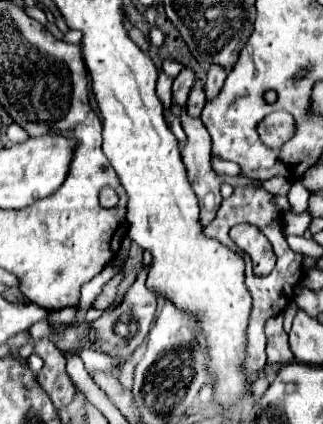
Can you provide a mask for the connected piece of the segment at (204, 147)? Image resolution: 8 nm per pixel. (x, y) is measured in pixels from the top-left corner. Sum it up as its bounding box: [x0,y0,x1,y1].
[180,110,230,224]

